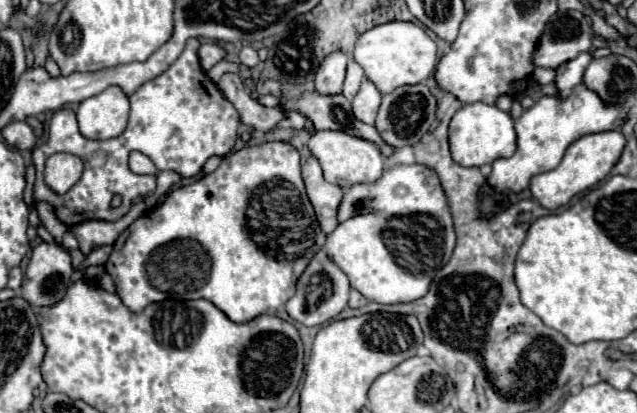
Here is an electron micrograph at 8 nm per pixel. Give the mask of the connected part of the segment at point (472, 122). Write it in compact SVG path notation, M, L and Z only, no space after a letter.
M487 103L463 105L449 123L449 149L453 161L457 161L463 167L481 167L493 163L495 159L511 157L517 149L511 115Z

